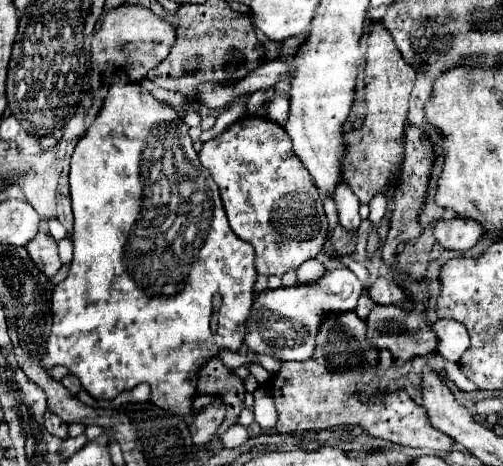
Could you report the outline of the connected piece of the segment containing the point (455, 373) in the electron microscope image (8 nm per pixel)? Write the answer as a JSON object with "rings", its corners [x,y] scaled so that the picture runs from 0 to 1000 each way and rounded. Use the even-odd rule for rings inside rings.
{"rings":[[[883,770],[883,779],[887,794],[891,794],[889,800],[893,803],[895,813],[917,837],[926,841],[940,841],[950,837],[948,828],[936,818],[932,818],[932,813],[928,813],[924,805],[920,805],[920,798],[917,796],[911,781],[893,777],[885,770]]]}

